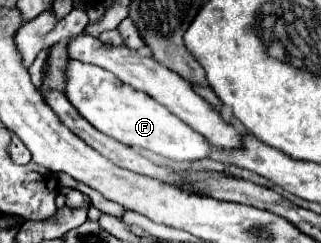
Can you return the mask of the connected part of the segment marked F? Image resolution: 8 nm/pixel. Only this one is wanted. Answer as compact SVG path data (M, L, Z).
M71 60L67 68L67 98L77 108L77 112L99 132L131 148L151 150L173 162L195 162L211 154L209 142L199 132L195 132L183 120L175 118L149 94L119 82L111 72L99 66Z

